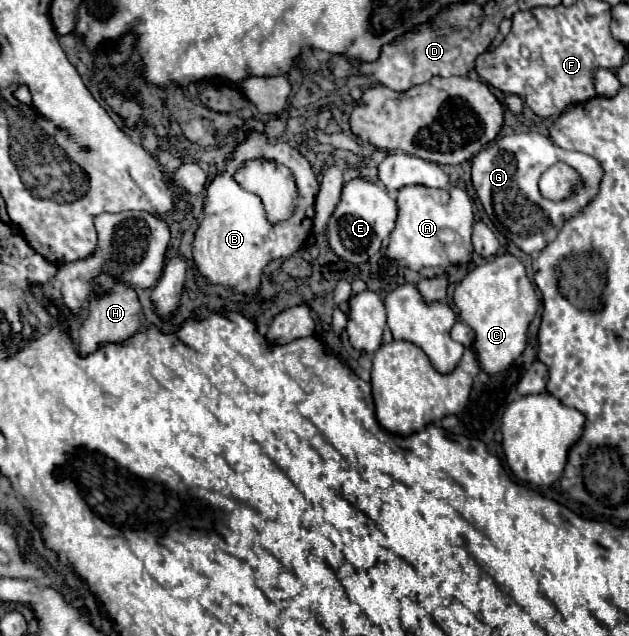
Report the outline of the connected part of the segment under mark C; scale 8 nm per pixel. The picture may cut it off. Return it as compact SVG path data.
M502 254L482 266L476 266L456 286L454 306L458 308L462 322L476 334L472 346L478 366L486 374L498 374L524 352L528 326L538 308L538 296L522 262L512 254Z

